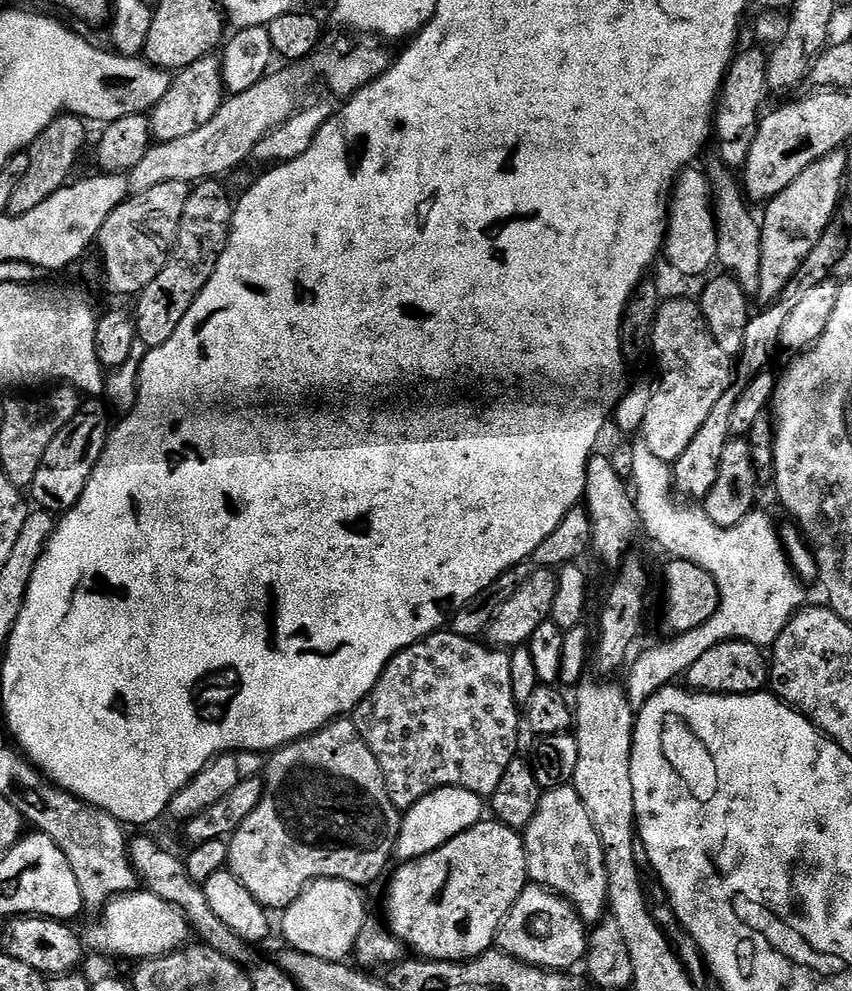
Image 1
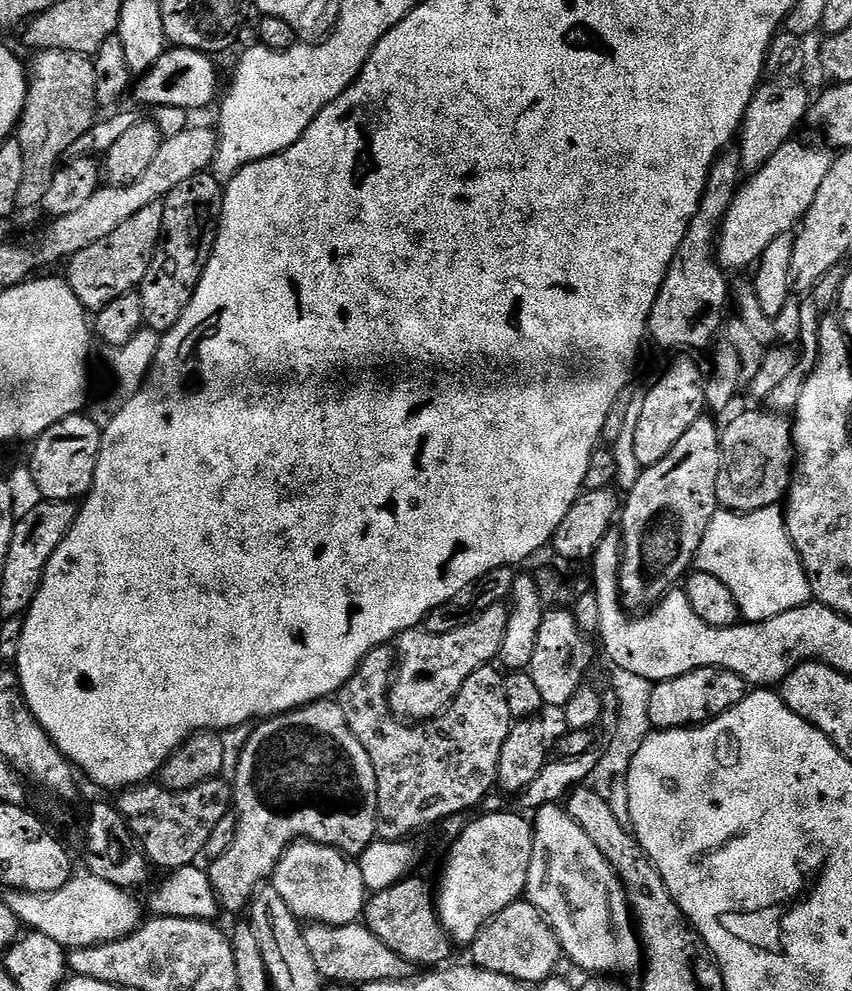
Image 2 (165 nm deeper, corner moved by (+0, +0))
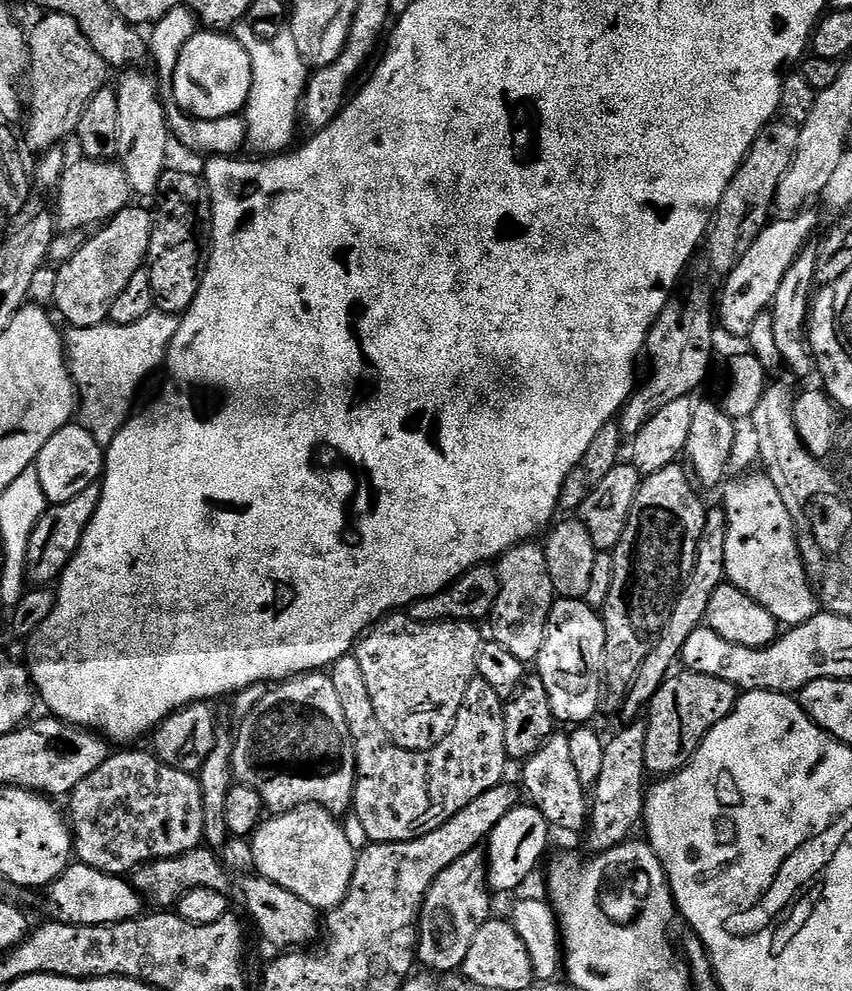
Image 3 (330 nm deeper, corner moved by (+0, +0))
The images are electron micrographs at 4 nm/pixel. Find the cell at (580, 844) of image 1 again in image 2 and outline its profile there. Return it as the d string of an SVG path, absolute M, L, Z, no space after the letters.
M560 804L539 808L534 814L526 899L548 919L548 924L556 931L561 953L567 959L569 956L582 971L588 972L584 974L624 974L620 972L632 972L636 967L641 967L642 945L620 879L598 846L590 842L586 830L582 830L582 826Z

